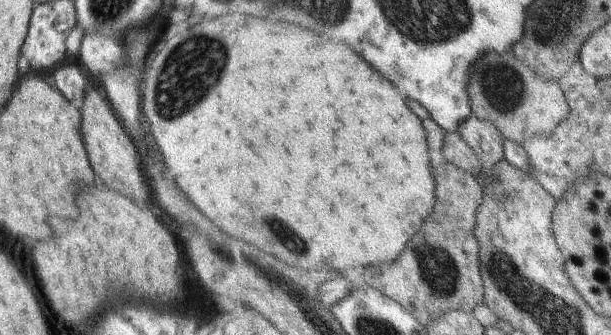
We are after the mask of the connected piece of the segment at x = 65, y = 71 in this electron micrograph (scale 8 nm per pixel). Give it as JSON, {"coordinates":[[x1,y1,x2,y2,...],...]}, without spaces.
{"coordinates":[[60,64,52,73,51,83,70,103,80,109,83,95,89,86,76,66]]}

